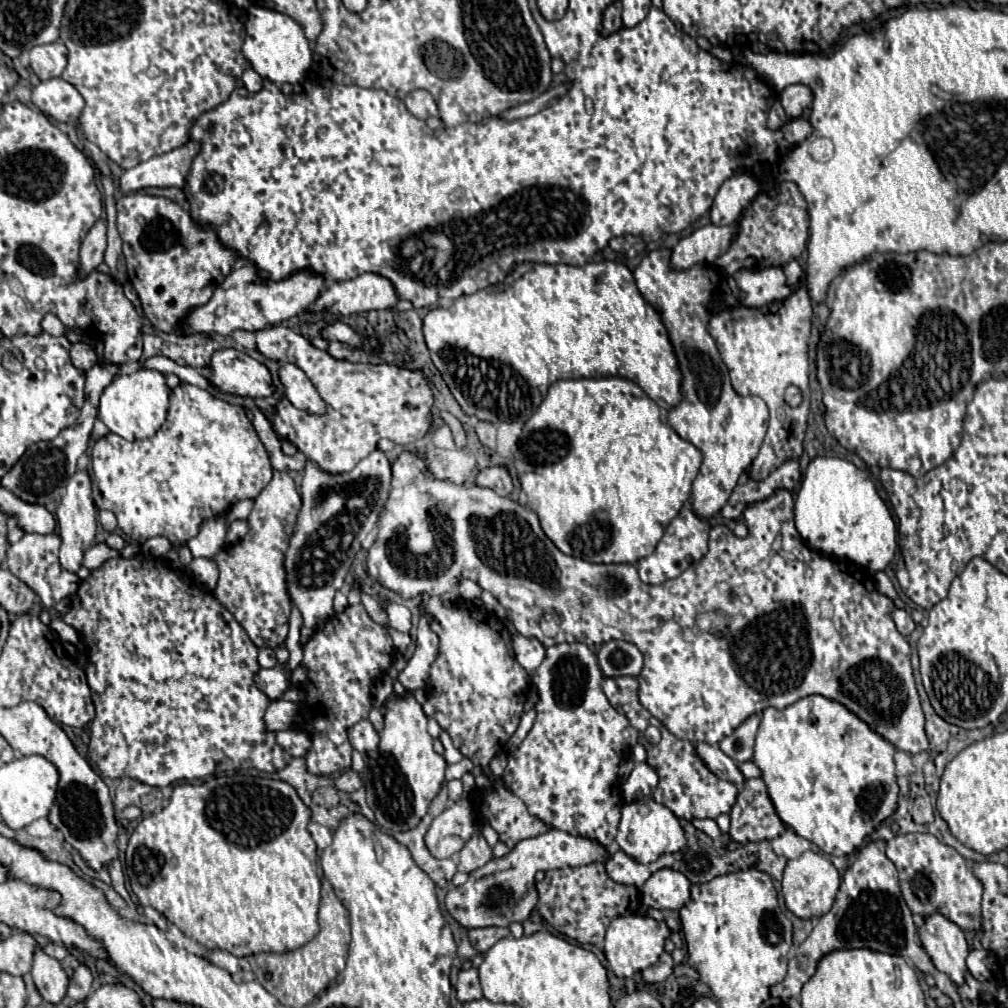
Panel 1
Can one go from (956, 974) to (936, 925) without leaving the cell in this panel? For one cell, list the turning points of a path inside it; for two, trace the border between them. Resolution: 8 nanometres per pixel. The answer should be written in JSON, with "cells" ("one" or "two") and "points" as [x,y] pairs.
{"cells":"one","points":[[957,959]]}

